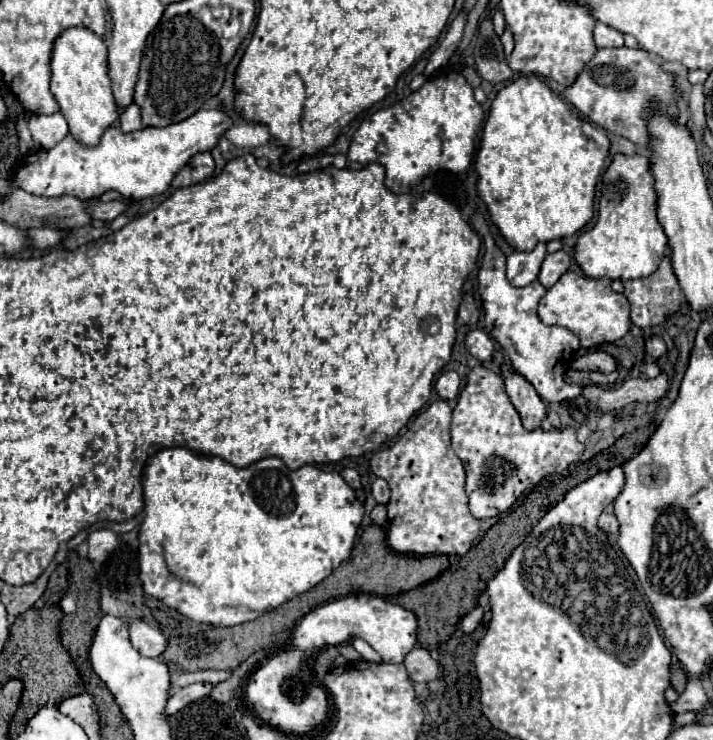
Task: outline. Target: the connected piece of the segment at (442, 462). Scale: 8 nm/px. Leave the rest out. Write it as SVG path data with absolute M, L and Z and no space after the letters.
M435 401L421 411L411 427L391 445L379 449L371 457L371 469L377 477L383 477L391 487L389 509L389 533L387 541L397 553L413 555L465 555L479 535L479 521L469 513L465 495L465 469L461 459L451 449L451 407L447 401Z

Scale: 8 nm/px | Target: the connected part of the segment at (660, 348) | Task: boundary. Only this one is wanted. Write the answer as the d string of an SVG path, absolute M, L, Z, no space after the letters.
M649 337L645 341L645 351L653 357L661 357L667 351L667 347L665 347L665 341L661 337Z

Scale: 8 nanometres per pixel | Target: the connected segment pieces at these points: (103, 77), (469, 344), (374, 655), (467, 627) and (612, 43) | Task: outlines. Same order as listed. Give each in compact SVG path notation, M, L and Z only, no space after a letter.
M71 27L55 39L53 57L51 57L51 93L55 95L61 113L69 123L69 133L87 147L99 143L103 131L111 127L119 109L111 91L107 47L101 37L83 27Z
M473 329L473 331L467 333L467 337L465 337L465 347L467 347L467 351L469 351L473 357L477 357L477 359L481 359L481 361L493 359L493 351L495 351L493 341L491 341L481 329Z
M353 639L353 647L357 649L357 653L359 653L365 661L375 661L375 663L381 661L381 659L379 659L379 653L377 653L375 649L371 649L367 641L363 641L363 639Z
M475 607L475 609L461 621L461 629L463 629L465 633L471 633L471 631L479 625L481 617L483 617L483 609L481 609L481 607Z
M605 23L595 25L595 45L601 48L623 47L623 35Z

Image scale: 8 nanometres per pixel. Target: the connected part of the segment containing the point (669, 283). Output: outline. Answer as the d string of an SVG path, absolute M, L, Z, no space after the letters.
M669 255L663 257L659 269L643 279L625 283L625 297L631 303L631 321L637 327L661 325L681 307L681 287L671 269Z

